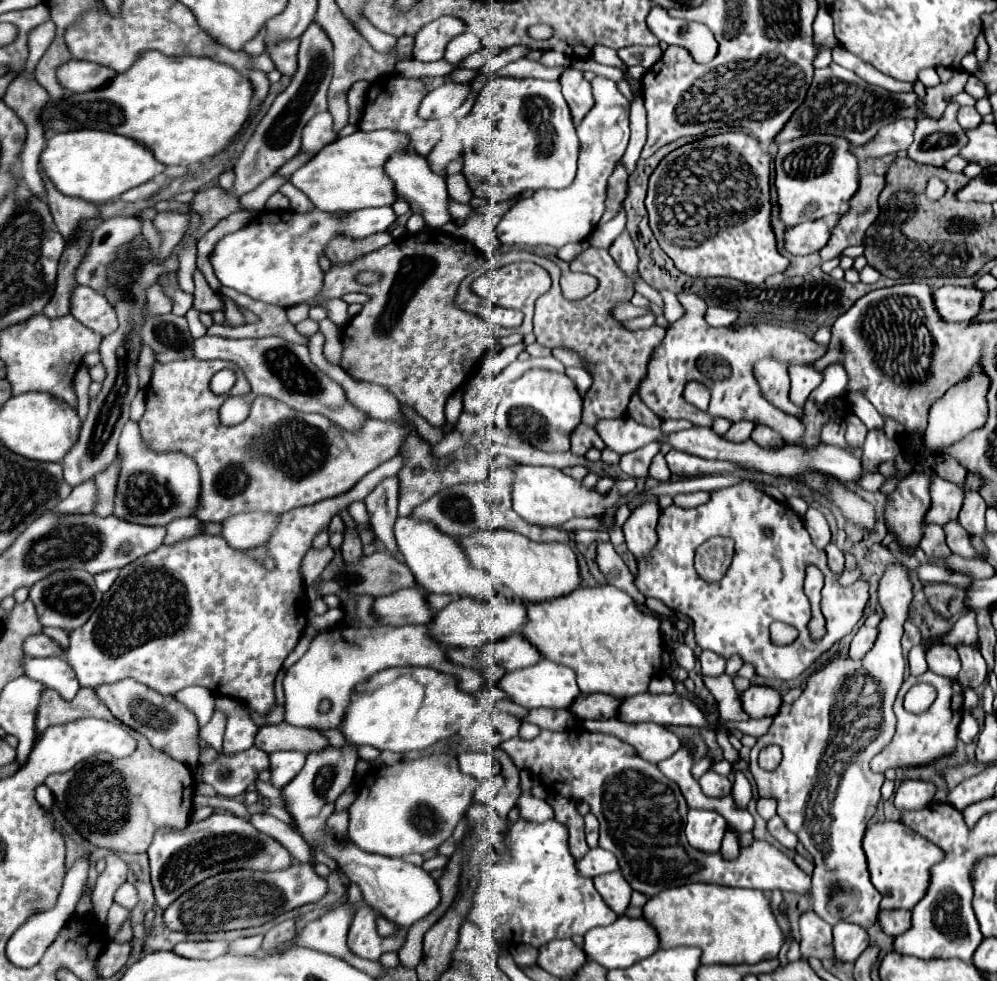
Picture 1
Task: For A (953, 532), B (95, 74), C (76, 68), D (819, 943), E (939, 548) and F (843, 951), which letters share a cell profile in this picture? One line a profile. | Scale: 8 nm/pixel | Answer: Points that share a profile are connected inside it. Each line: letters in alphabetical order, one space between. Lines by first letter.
A
B C
D
E
F

